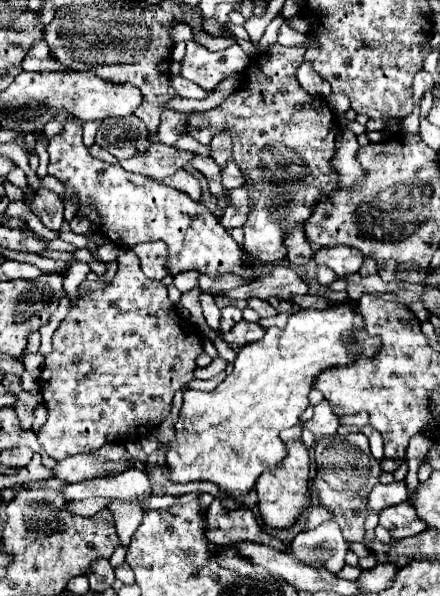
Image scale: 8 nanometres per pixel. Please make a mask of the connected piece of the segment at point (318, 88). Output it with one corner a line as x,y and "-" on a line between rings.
304,62
304,64
298,68
296,78
298,78
300,86
302,86
308,94
312,94
312,96
322,96
322,98
326,98
326,96
330,96
330,92
332,92
332,90
330,90
330,84
328,84
318,72
314,72
312,64
308,64
308,62

